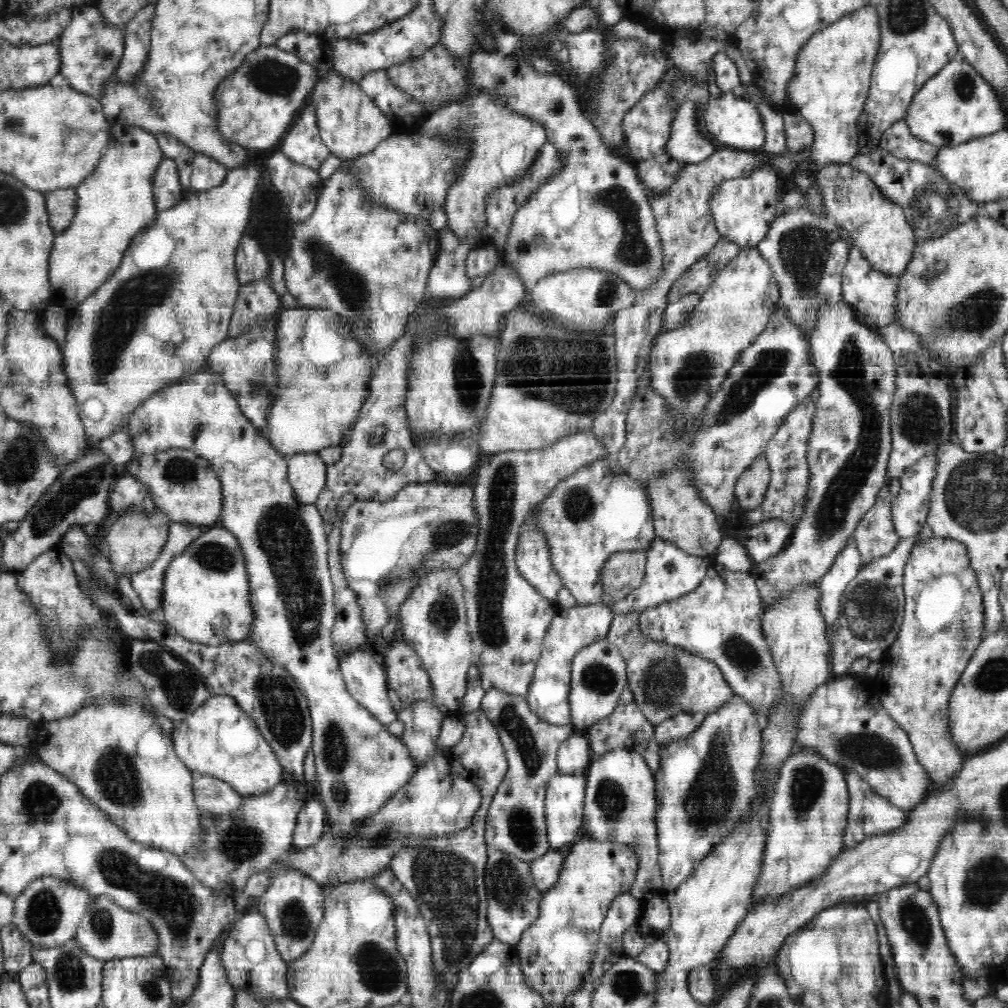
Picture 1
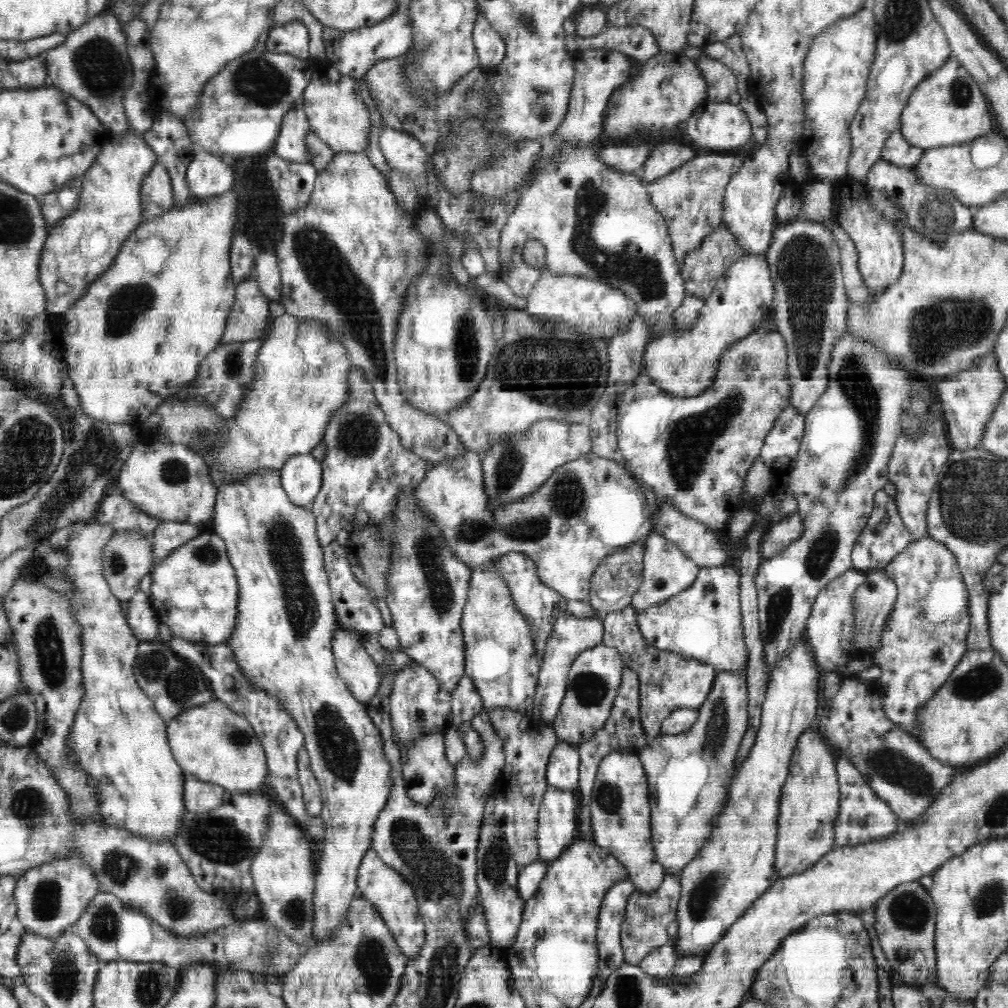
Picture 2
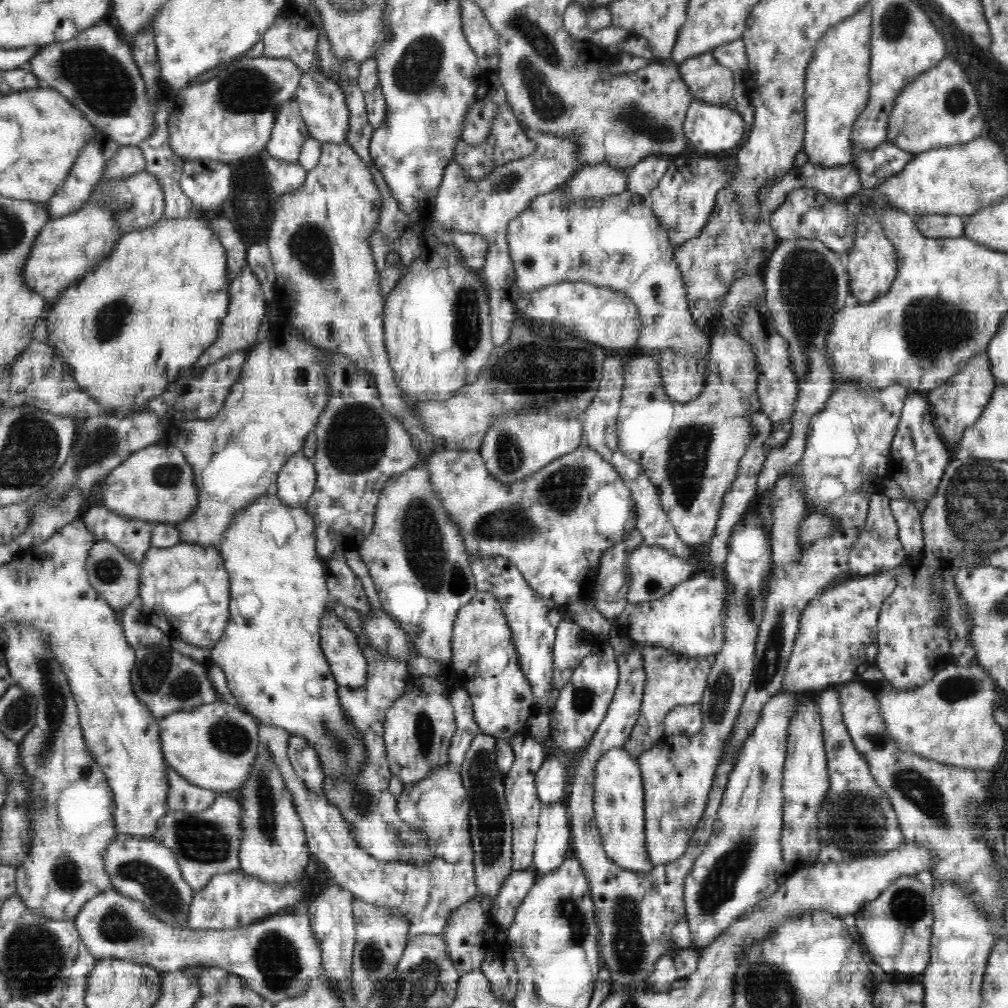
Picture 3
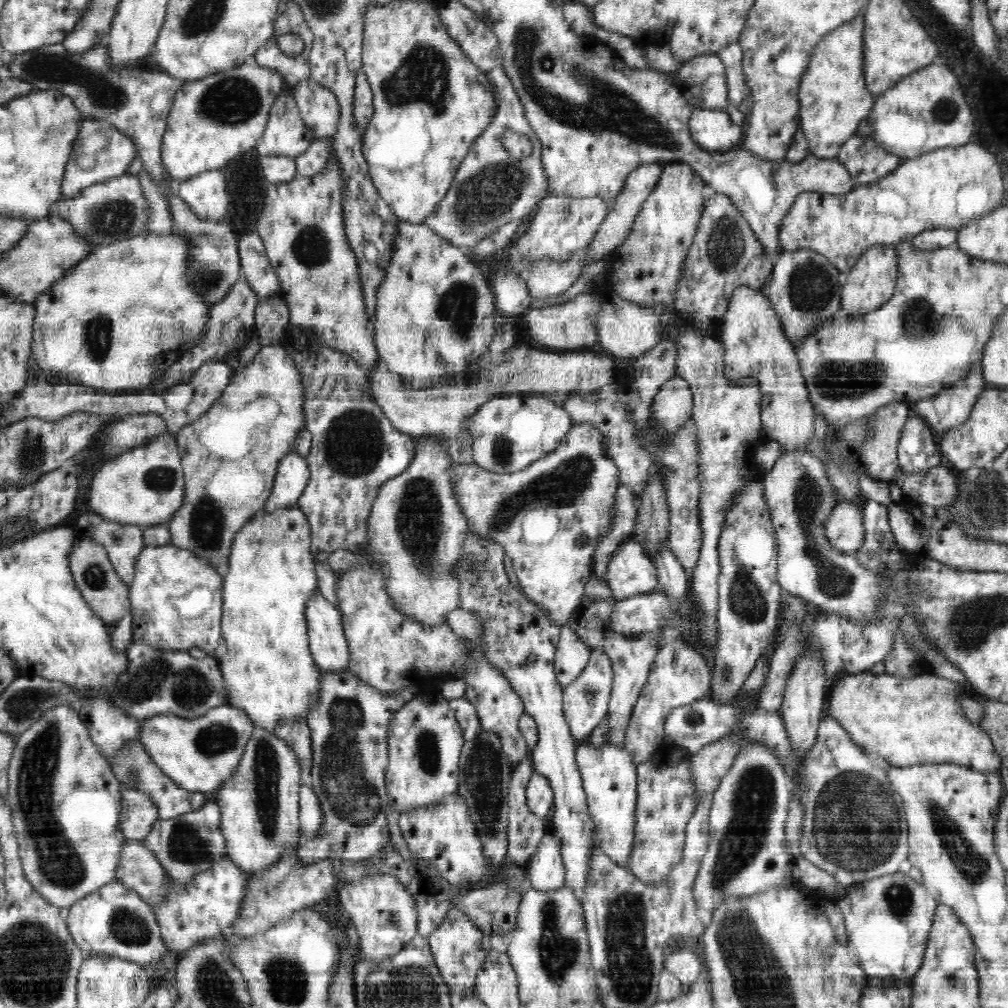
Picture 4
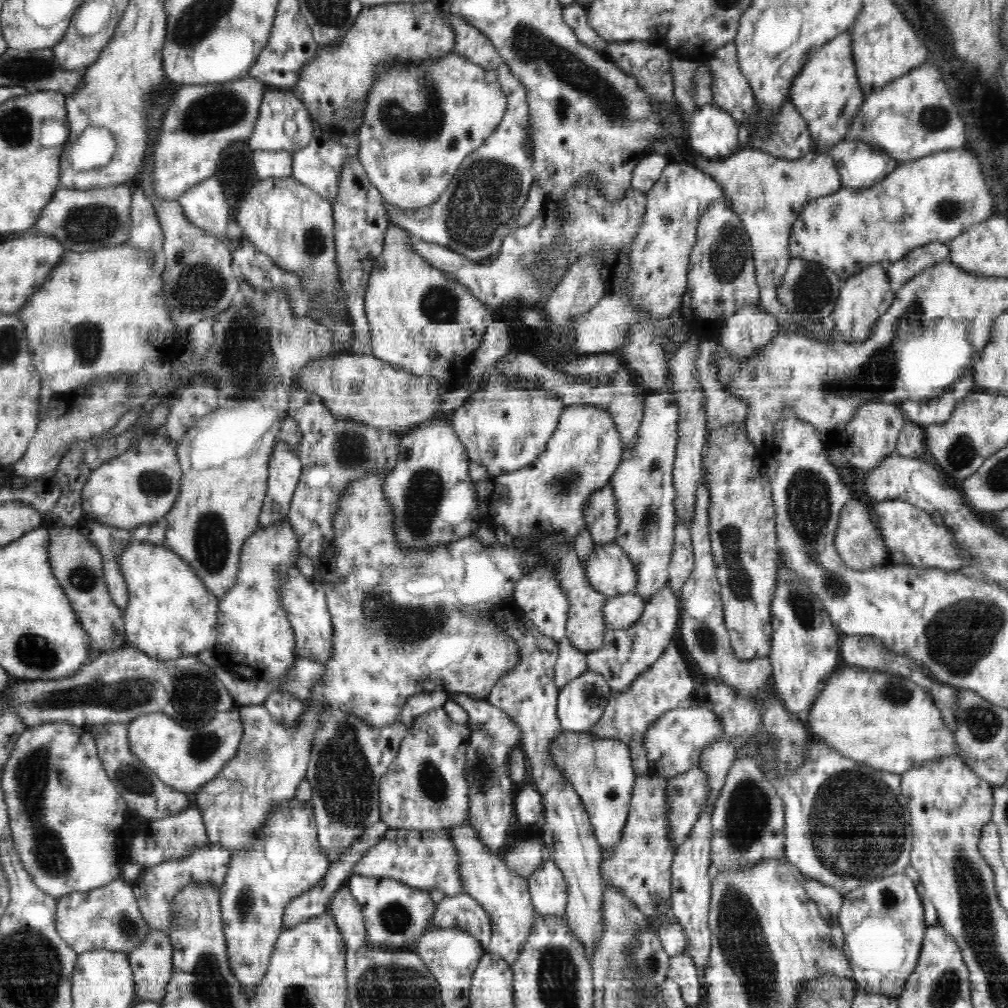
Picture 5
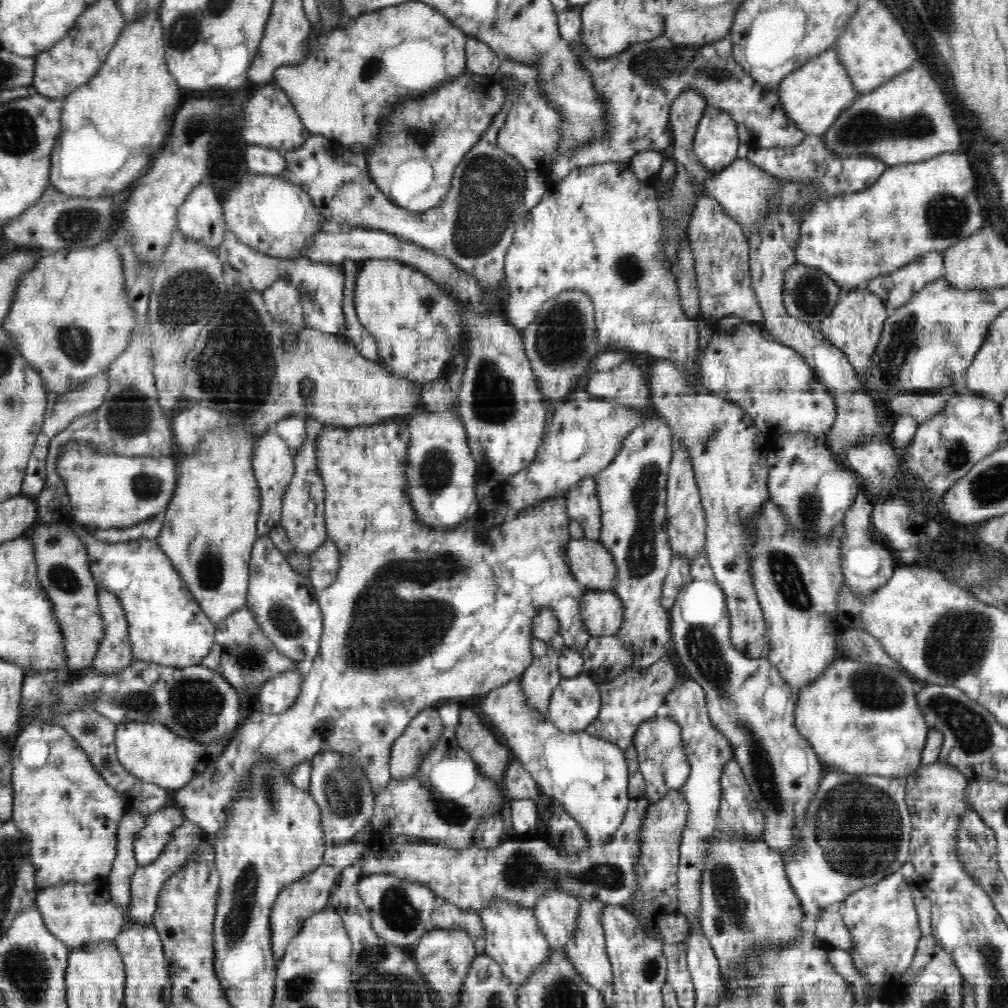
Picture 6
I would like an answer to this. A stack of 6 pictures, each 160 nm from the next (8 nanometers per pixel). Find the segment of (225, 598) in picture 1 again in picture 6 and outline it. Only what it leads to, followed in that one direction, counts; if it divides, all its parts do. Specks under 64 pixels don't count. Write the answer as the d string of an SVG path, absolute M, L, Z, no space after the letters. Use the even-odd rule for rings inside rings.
M71 522L70 527L86 548L90 572L96 586L103 586L104 590L113 592L124 609L133 660L174 668L201 665L204 657L210 654L210 648L214 646L217 625L202 612L200 605L193 599L193 594L187 590L181 574L174 568L167 554L162 552L157 540L142 538L131 542L106 544L93 538L90 534L92 531L79 524Z

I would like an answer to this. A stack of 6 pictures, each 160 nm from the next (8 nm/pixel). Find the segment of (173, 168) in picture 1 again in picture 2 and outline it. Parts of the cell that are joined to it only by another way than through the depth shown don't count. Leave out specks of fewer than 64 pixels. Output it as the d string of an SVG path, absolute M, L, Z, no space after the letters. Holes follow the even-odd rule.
M156 163L141 186L142 216L154 220L174 208L172 181L168 169Z

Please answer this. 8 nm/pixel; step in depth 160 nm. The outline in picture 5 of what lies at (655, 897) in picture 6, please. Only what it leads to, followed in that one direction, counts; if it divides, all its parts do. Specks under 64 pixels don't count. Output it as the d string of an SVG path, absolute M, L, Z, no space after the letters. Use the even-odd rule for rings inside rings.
M699 762L684 774L668 780L665 797L669 806L669 840L673 848L677 849L686 842L704 808L708 793L707 776Z

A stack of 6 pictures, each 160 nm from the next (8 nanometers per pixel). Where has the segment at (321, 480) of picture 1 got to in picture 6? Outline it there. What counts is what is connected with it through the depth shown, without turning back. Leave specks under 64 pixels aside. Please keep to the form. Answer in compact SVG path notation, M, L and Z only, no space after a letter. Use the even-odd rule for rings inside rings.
M264 434L258 440L258 446L254 449L252 457L252 469L261 494L261 505L257 522L257 534L259 538L267 536L274 528L280 525L282 499L287 486L294 477L296 468L294 463L294 450L290 450L288 444L278 434Z

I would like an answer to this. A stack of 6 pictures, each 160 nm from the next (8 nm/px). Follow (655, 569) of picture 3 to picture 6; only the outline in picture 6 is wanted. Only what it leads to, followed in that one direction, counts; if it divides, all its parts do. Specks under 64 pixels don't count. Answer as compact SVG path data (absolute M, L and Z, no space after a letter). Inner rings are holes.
M571 539L566 548L565 561L582 590L612 590L617 579L612 555L597 541Z

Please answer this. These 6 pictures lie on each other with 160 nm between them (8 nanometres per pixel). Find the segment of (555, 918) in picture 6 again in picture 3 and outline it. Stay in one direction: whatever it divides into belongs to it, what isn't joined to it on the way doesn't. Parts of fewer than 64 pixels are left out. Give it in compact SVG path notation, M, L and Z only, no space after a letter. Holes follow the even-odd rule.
M566 800L542 806L538 826L533 864L540 876L562 866L571 854L571 824Z

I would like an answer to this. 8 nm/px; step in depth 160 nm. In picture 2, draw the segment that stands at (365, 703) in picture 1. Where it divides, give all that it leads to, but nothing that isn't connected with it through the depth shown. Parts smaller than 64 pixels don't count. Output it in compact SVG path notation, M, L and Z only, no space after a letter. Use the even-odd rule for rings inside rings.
M338 628L331 645L335 667L345 686L362 704L368 702L380 688L381 669L364 649L360 634Z

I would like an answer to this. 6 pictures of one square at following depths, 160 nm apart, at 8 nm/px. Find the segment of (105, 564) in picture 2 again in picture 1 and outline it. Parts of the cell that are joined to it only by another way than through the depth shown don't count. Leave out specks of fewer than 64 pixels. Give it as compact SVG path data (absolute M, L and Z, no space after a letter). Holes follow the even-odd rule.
M157 508L150 516L137 510L118 514L118 520L110 526L107 534L108 548L110 549L110 555L107 557L110 559L112 570L118 579L122 576L132 576L140 570L144 570L158 558L166 546L170 523L171 520Z

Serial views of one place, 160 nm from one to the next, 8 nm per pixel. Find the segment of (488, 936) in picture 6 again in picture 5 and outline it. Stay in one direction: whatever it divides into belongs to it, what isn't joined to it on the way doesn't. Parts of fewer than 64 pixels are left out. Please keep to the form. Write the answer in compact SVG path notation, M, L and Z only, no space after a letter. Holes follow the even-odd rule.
M469 822L454 826L446 832L452 839L452 845L458 855L458 874L463 881L465 893L472 896L478 905L484 906L484 911L490 915L494 930L491 932L486 952L498 955L512 968L530 936L535 920L529 883L510 870L499 855L493 855L482 844Z

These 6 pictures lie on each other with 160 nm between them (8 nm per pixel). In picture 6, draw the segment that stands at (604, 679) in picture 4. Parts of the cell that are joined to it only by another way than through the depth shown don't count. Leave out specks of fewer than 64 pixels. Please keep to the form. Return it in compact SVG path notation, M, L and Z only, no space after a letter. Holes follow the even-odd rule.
M588 674L564 678L553 690L547 718L561 731L584 731L601 709L598 684Z

